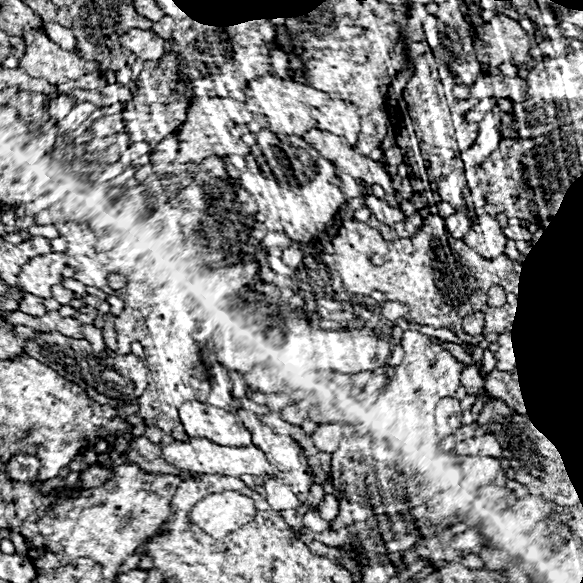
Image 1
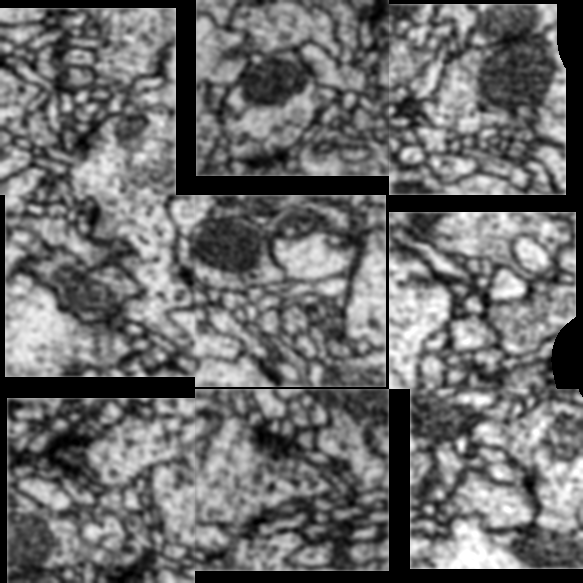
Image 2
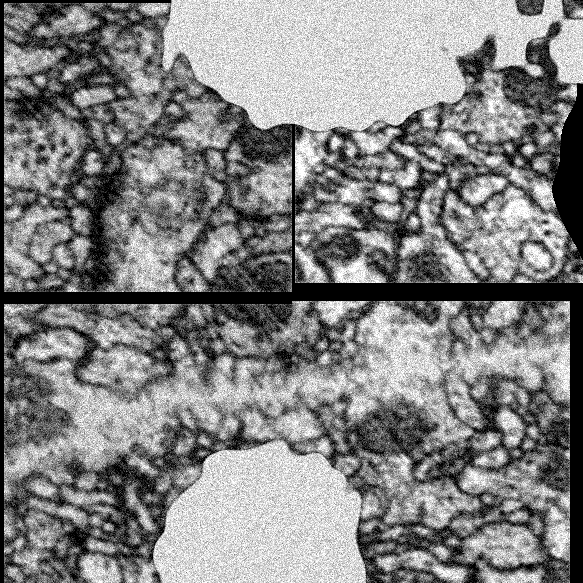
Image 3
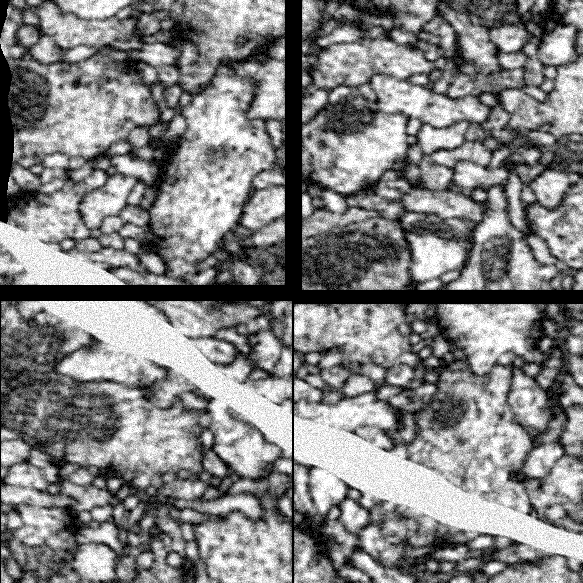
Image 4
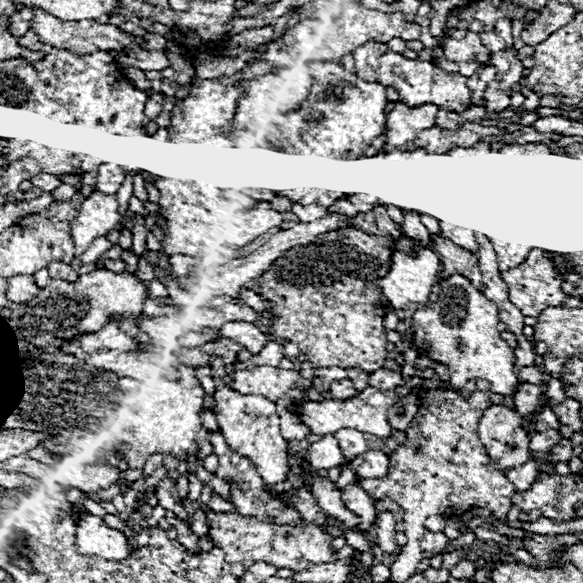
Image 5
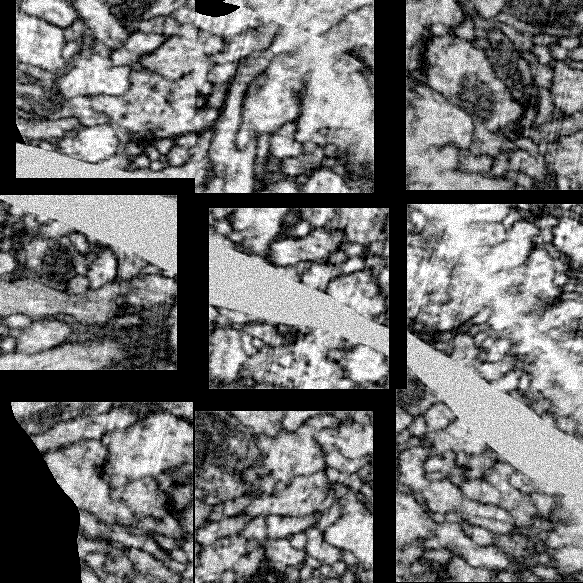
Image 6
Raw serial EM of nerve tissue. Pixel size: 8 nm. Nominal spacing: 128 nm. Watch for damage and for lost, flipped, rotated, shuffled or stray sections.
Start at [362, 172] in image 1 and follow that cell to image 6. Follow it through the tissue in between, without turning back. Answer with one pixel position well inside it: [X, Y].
[476, 99]

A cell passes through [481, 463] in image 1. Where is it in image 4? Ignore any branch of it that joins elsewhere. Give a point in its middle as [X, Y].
[579, 425]

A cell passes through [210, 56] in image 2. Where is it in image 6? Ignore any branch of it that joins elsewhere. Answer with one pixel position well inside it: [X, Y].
[326, 107]

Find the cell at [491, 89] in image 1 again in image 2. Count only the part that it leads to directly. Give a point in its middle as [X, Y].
[464, 20]

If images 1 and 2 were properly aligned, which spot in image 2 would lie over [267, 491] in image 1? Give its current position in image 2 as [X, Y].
[252, 395]

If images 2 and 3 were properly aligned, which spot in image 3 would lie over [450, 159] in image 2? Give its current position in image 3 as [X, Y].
[474, 171]

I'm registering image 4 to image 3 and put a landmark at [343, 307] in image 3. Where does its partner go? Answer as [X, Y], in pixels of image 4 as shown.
[429, 271]

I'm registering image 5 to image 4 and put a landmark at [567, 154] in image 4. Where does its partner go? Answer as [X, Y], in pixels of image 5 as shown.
[543, 125]

